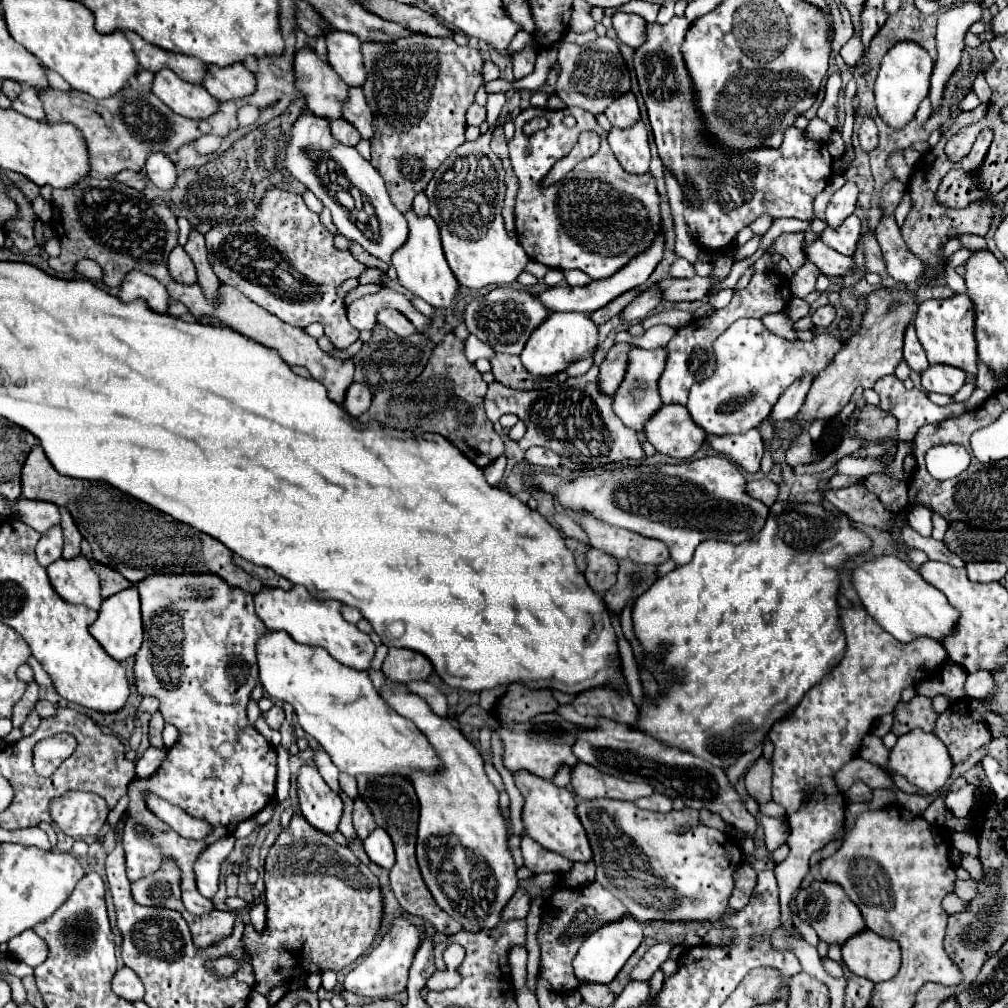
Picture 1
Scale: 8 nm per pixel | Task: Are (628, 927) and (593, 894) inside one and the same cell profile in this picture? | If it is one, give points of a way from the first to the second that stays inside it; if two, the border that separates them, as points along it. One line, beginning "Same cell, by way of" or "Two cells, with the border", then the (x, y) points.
Two cells, with the border (579, 984), (574, 975), (573, 960), (578, 954), (582, 943), (600, 927), (608, 923), (615, 923), (629, 914)

